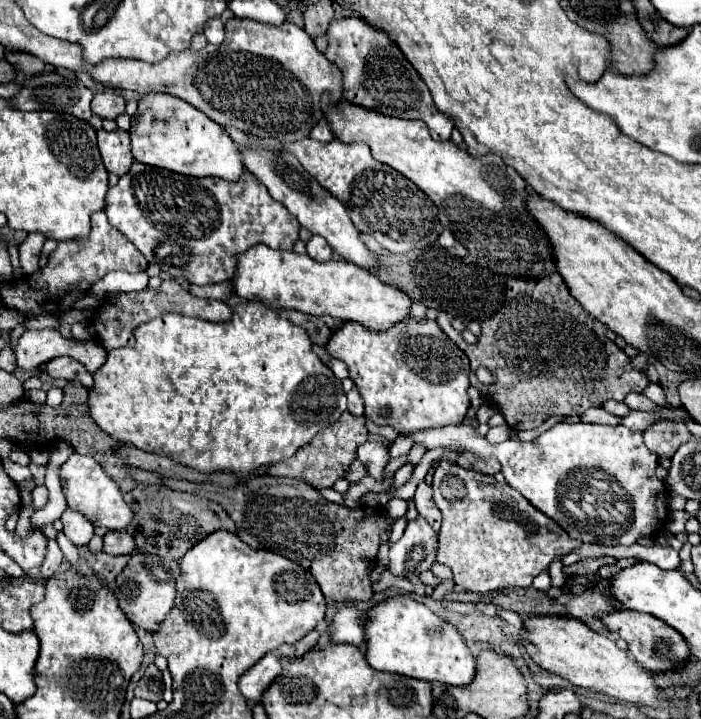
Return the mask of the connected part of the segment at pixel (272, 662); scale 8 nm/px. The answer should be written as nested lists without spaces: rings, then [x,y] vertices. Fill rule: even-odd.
[[[268,653],[266,657],[262,657],[252,669],[248,669],[240,677],[240,693],[250,701],[260,701],[264,689],[268,689],[268,685],[278,677],[282,669],[280,661],[280,653]]]

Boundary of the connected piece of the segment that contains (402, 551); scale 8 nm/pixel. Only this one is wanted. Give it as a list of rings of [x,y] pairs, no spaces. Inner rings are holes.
[[[416,517],[406,523],[404,535],[390,547],[388,569],[394,575],[420,575],[428,571],[436,561],[438,535],[424,517]]]

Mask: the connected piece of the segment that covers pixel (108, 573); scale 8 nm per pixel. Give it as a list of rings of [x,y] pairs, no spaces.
[[[88,551],[88,561],[92,565],[92,571],[98,573],[100,577],[104,577],[104,581],[112,583],[126,567],[130,555],[120,555],[120,557],[114,557],[114,555],[106,555],[106,553],[90,553]]]

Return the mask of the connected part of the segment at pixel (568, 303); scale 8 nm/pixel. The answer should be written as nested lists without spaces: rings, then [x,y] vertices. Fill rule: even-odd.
[[[546,273],[540,279],[506,277],[506,295],[500,317],[500,341],[492,333],[484,333],[474,345],[466,343],[462,335],[450,323],[446,323],[444,313],[438,315],[438,325],[468,355],[472,367],[472,387],[482,391],[482,395],[498,407],[498,411],[504,415],[506,423],[514,431],[536,429],[552,415],[582,415],[590,407],[602,407],[608,399],[622,401],[628,393],[642,393],[648,385],[648,377],[642,371],[636,371],[630,363],[630,357],[606,337],[604,331],[608,331],[608,327],[590,317],[580,307],[558,273]],[[482,365],[496,373],[498,381],[494,385],[482,385],[474,377],[474,371]]]

